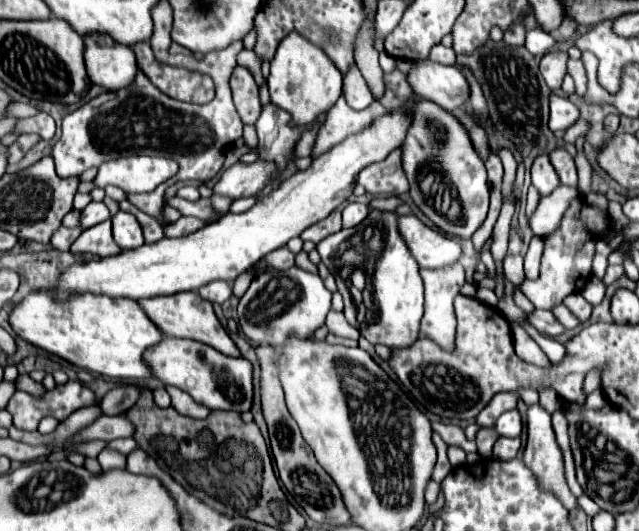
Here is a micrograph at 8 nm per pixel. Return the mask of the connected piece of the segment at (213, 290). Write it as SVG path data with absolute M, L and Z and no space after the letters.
M216 280L216 282L210 282L210 284L206 284L204 288L200 288L198 294L204 296L204 300L208 300L208 302L212 302L212 304L214 304L214 302L222 304L222 302L226 302L226 300L232 296L232 288L230 288L230 284L224 282L224 280Z

